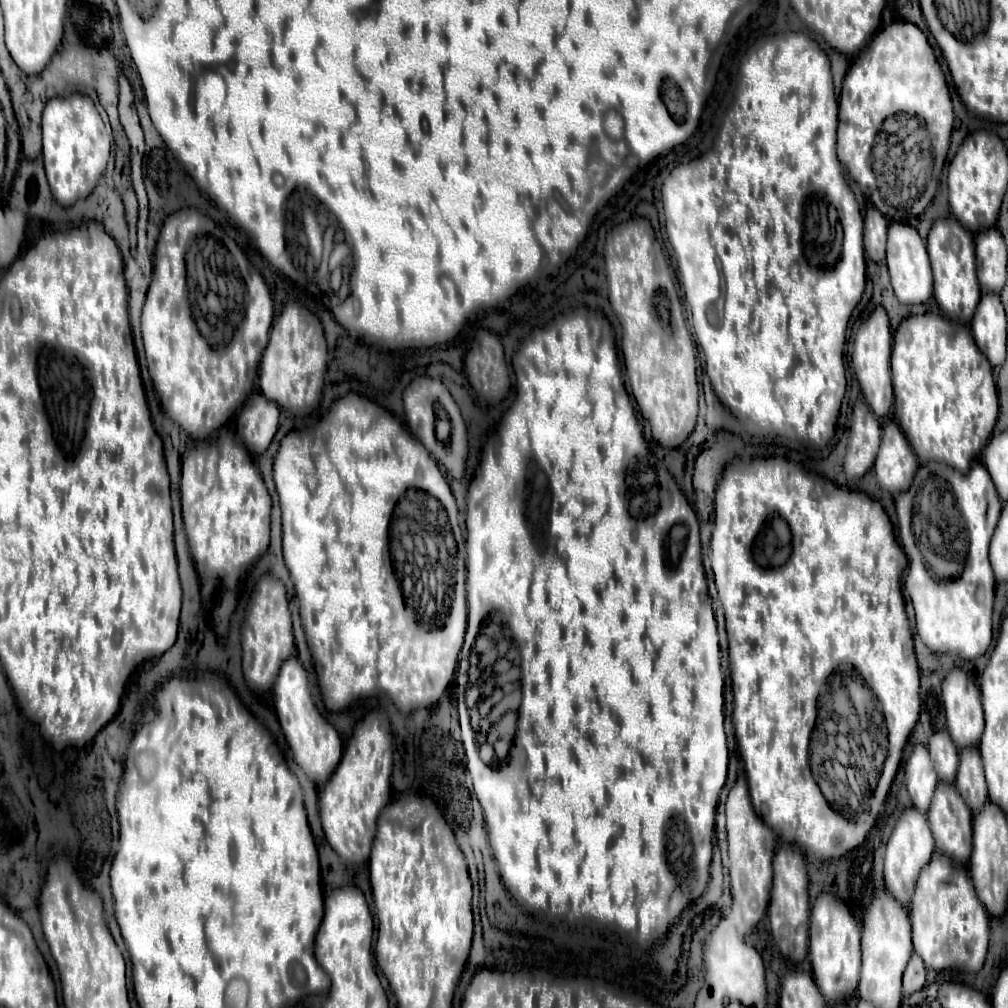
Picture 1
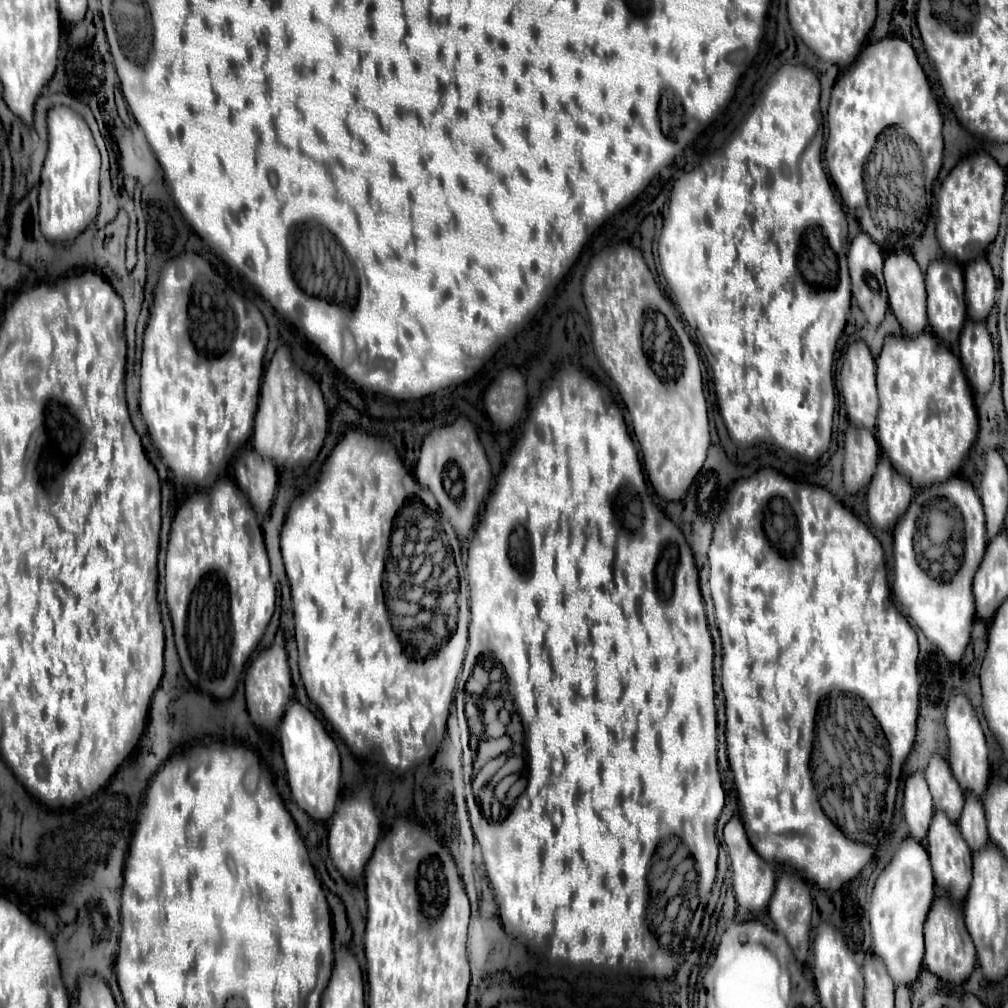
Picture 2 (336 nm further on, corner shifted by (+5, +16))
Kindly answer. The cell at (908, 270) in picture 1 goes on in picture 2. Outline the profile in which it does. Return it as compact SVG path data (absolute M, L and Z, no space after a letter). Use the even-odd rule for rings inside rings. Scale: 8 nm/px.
M907 250L893 252L885 258L883 274L885 274L885 284L887 284L887 294L889 294L889 306L891 306L893 314L897 316L897 320L901 322L903 332L907 336L921 334L927 326L927 292L925 292L925 284L923 284L923 272L921 272L917 260Z

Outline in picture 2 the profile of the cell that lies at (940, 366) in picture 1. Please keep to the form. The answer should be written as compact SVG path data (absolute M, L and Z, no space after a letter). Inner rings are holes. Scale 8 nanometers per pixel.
M925 330L919 336L887 336L883 350L877 358L877 390L879 390L879 402L881 402L881 410L877 416L877 440L879 440L883 454L891 460L891 464L897 468L897 472L907 476L911 480L911 484L917 488L925 488L925 486L949 480L959 470L961 460L967 456L967 452L971 450L971 446L979 434L979 418L977 418L977 410L973 404L973 392L967 384L967 378L963 376L963 364L959 364L959 356L955 356L953 352L947 352L947 350L941 352L939 340L935 340L935 334L931 330Z

